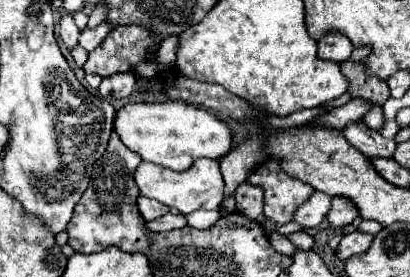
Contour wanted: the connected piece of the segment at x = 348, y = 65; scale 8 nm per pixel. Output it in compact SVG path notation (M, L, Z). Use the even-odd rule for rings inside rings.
M345 61L341 65L341 73L349 81L347 93L353 99L359 97L369 101L373 107L377 107L377 105L383 105L391 95L385 81L377 81L377 77L365 77L365 73L361 73L361 63Z

